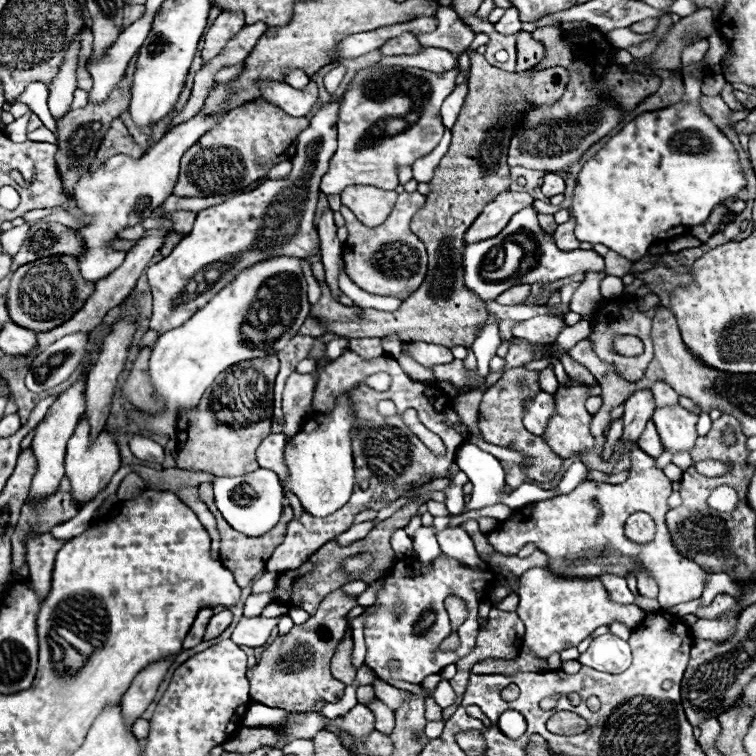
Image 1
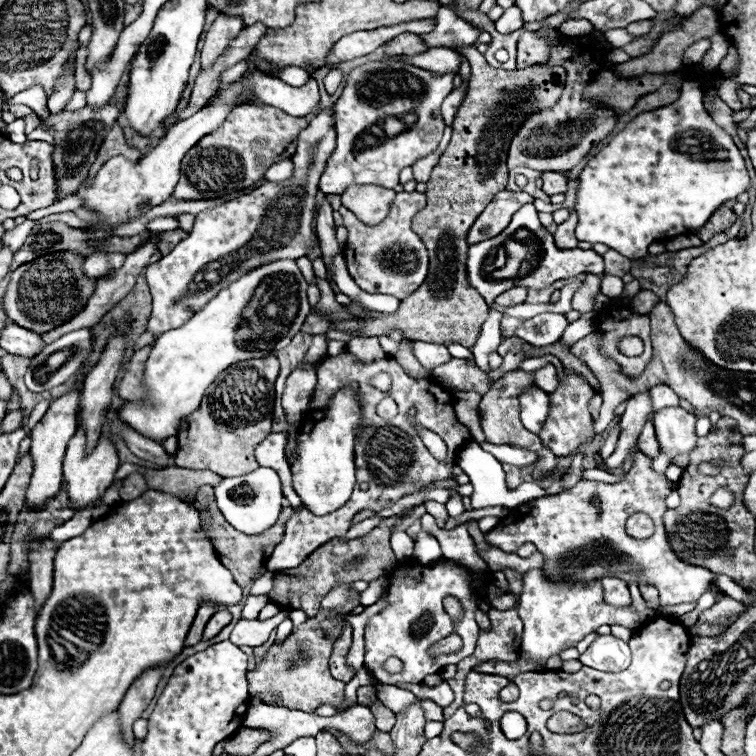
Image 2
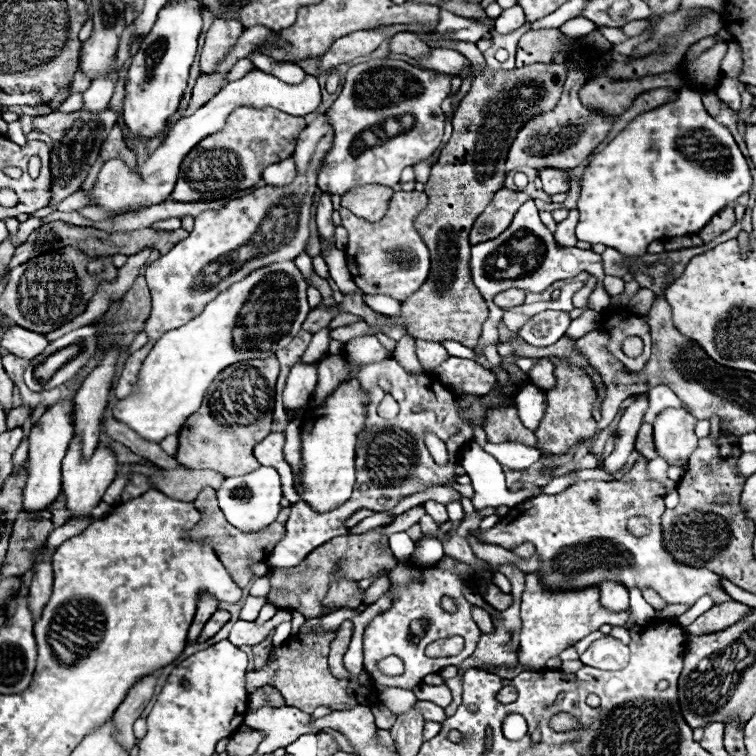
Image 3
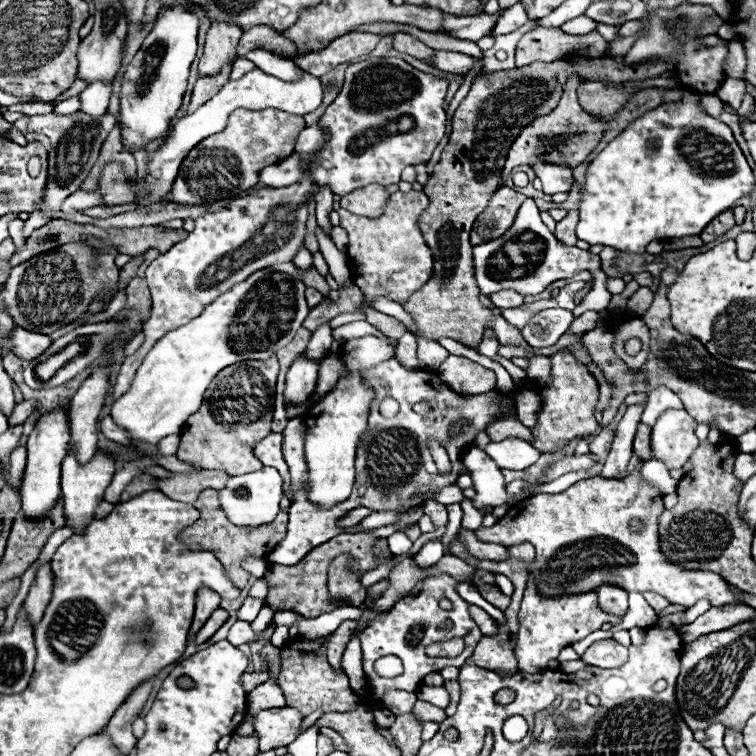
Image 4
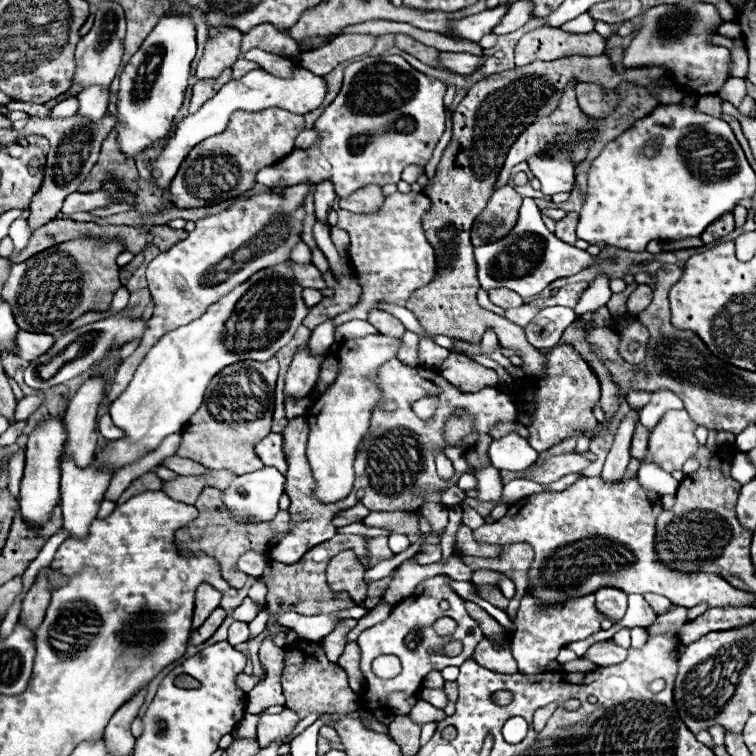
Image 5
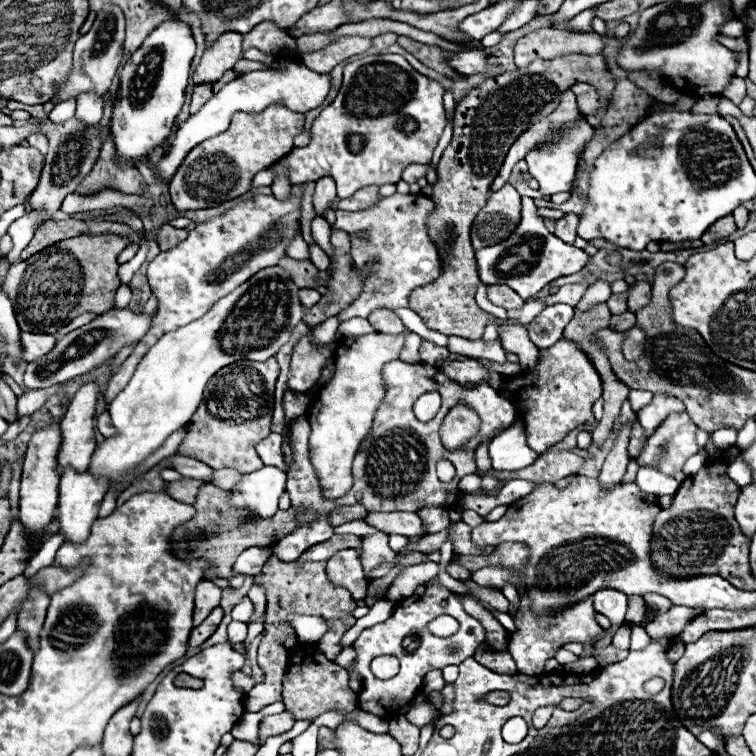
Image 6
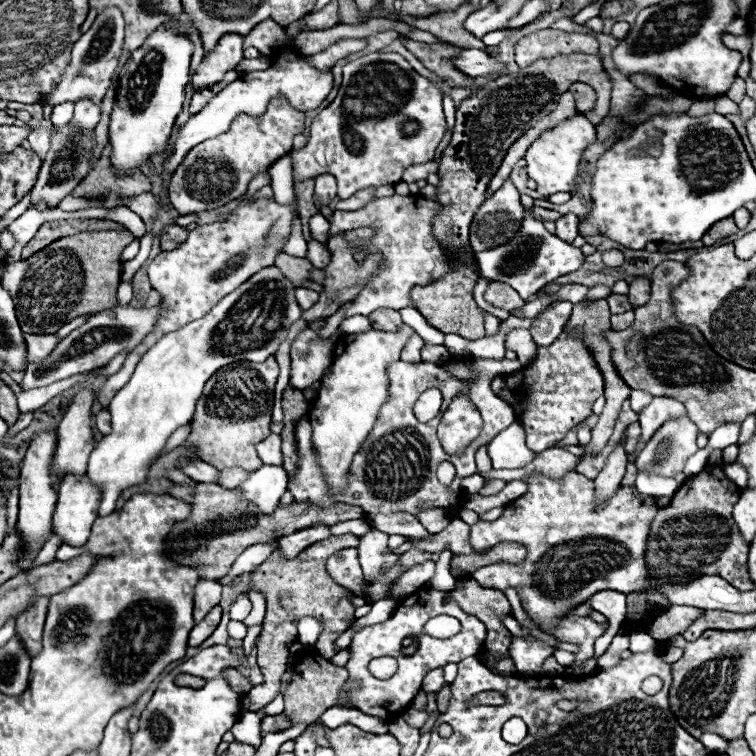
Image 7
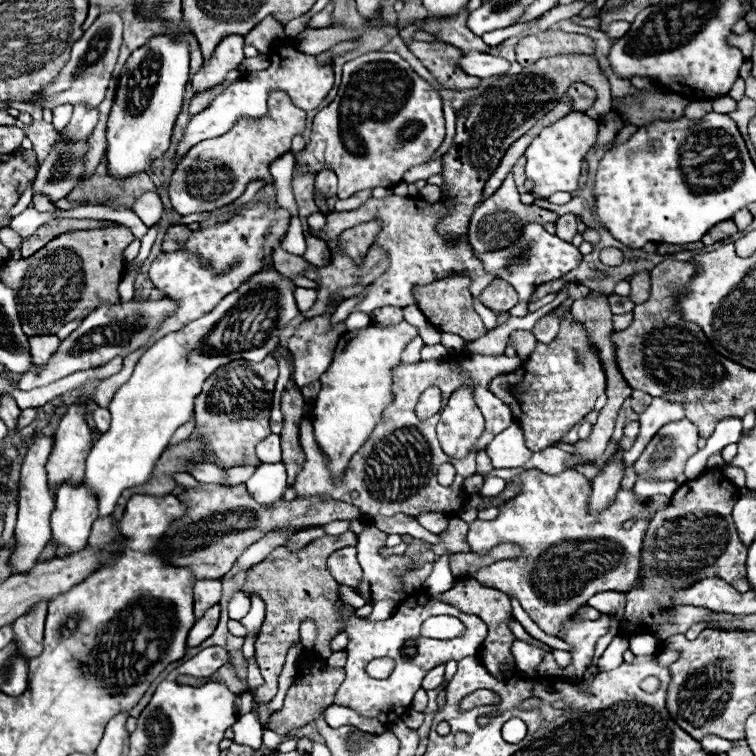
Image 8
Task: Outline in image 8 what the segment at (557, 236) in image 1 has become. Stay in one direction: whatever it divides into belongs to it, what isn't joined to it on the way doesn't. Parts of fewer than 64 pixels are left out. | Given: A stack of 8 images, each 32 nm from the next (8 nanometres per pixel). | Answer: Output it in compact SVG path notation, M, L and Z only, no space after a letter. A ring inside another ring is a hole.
M564 214L556 220L556 236L560 236L562 240L572 242L572 238L578 234L576 230L576 216L574 214Z

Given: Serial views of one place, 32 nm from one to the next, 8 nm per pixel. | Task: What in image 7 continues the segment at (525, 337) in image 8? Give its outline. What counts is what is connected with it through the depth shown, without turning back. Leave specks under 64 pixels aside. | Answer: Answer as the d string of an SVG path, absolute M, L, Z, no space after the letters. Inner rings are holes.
M512 328L508 334L506 334L506 348L508 350L514 350L518 354L518 360L520 364L526 368L534 362L536 358L536 344L532 342L532 336L526 328Z

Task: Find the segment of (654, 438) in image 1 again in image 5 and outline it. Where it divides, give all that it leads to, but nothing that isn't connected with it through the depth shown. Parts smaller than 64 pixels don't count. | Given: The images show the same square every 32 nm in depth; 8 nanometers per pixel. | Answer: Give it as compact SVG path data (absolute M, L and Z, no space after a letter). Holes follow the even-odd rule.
M636 424L636 430L634 430L634 438L632 438L632 446L630 446L630 452L634 458L642 460L648 452L648 428L644 428L642 424Z

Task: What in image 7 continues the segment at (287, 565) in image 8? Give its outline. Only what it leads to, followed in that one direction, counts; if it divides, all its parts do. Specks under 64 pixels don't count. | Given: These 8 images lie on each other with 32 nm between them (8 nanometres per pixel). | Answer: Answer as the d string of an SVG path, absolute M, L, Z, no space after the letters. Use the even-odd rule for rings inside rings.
M344 534L320 540L320 544L312 544L312 548L304 550L300 556L292 560L282 558L280 552L272 552L272 556L256 572L250 574L252 580L250 586L258 588L266 596L266 618L262 622L262 634L258 640L258 666L264 674L264 684L258 684L248 692L250 712L262 710L280 694L280 680L288 662L288 642L298 638L294 618L298 616L318 618L324 624L324 632L316 642L316 650L328 660L338 652L334 642L342 632L346 632L352 626L356 618L354 618L354 604L348 600L348 592L328 578L326 560L334 552L350 546L358 548L358 544L360 544L358 536Z

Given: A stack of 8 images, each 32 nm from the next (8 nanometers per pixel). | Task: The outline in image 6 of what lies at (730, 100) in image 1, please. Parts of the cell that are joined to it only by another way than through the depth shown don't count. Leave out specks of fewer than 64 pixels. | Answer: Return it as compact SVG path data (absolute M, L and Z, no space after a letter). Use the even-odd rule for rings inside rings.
M734 78L734 80L730 80L730 84L724 88L724 92L722 92L720 96L732 100L732 102L738 106L738 104L742 102L742 98L746 96L746 84L744 84L744 78Z

